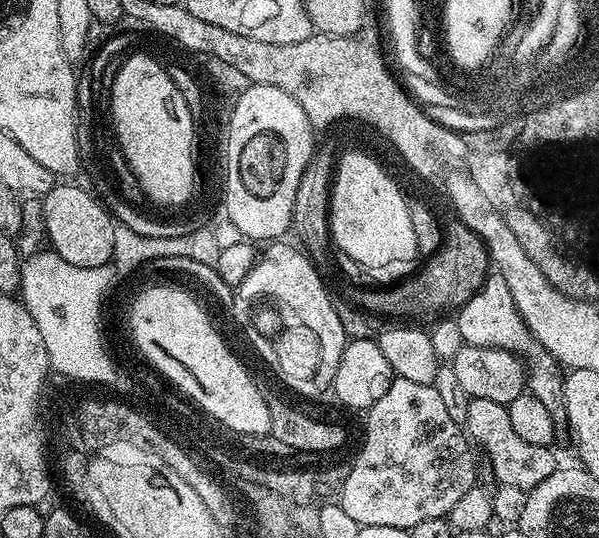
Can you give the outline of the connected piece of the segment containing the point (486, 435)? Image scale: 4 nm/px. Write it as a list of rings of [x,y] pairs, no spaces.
[[[472,398],[470,411],[466,411],[466,423],[463,428],[474,442],[475,448],[488,456],[488,465],[500,485],[508,489],[527,491],[538,487],[542,479],[550,479],[558,467],[558,461],[549,447],[534,447],[534,443],[525,443],[510,424],[508,406],[494,403],[490,399]]]

